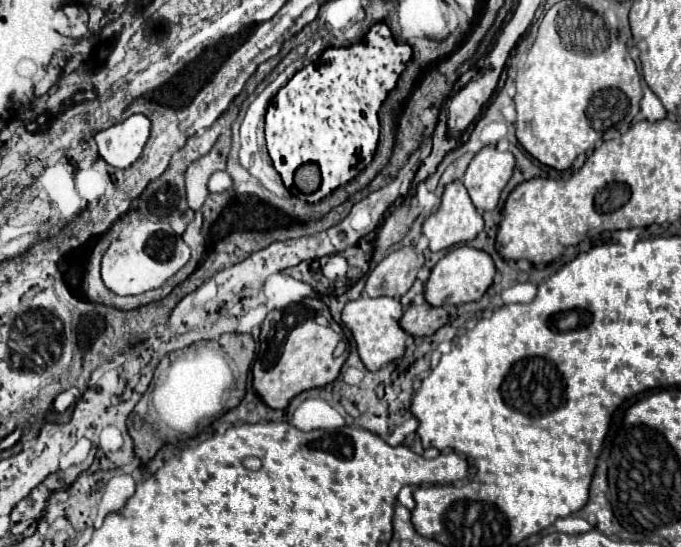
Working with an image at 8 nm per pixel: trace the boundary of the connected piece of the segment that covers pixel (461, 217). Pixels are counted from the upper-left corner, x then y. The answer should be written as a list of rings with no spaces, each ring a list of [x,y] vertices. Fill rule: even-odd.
[[[453,181],[453,183],[449,183],[445,187],[441,207],[435,213],[431,213],[423,223],[423,235],[429,239],[429,249],[433,253],[449,249],[449,247],[459,245],[459,243],[473,241],[479,235],[481,229],[483,229],[483,217],[473,207],[473,203],[469,199],[469,193],[467,193],[467,189],[465,189],[465,185],[461,181]]]

